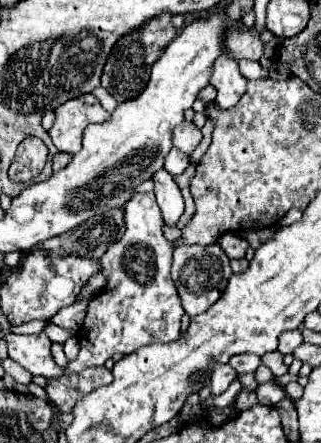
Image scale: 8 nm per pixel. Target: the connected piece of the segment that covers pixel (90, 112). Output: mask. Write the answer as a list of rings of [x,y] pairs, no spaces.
[[[85,94],[61,104],[55,114],[57,118],[53,128],[49,130],[49,136],[55,148],[67,154],[77,154],[81,150],[83,130],[91,122],[103,122],[109,118],[109,112],[93,94]]]

